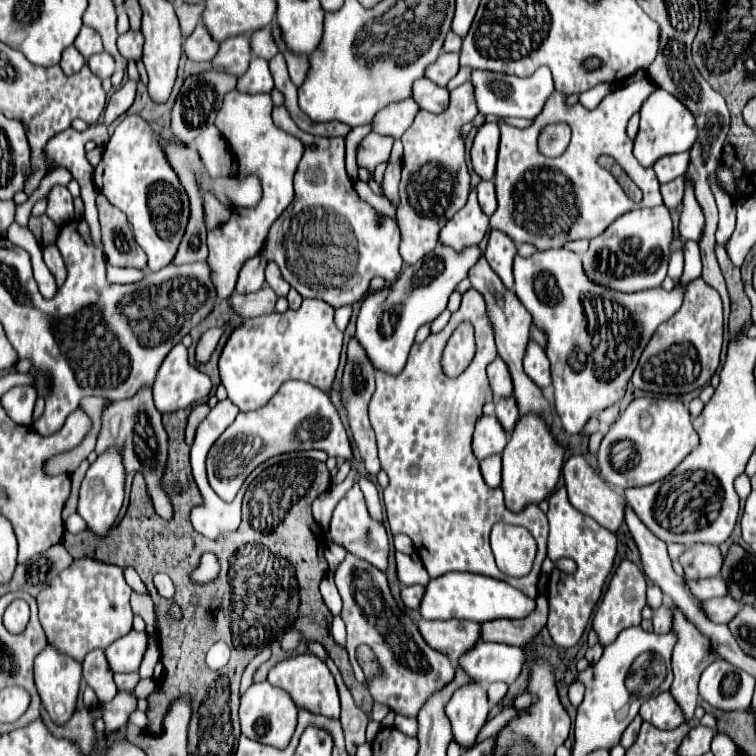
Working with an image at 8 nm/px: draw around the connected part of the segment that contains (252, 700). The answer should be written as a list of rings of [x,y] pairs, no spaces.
[[[268,682],[252,684],[246,694],[240,698],[240,724],[242,724],[242,734],[258,740],[266,746],[272,748],[286,748],[290,744],[290,738],[296,728],[296,718],[298,718],[298,708],[290,694],[278,690],[276,686]]]

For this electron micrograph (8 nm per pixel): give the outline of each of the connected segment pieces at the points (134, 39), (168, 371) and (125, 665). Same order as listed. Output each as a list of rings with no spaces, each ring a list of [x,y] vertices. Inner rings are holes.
[[[128,30],[128,32],[118,36],[118,50],[128,60],[140,60],[142,46],[144,46],[144,40],[142,40],[142,32],[140,30],[138,32]]]
[[[176,344],[158,370],[154,404],[160,414],[172,414],[207,399],[211,390],[208,374],[192,366],[188,350],[182,344]]]
[[[130,630],[106,648],[106,658],[112,672],[138,672],[148,648],[148,634]]]

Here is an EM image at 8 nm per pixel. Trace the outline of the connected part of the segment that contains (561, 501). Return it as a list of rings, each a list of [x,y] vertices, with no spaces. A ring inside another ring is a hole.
[[[558,488],[548,498],[548,522],[550,522],[550,536],[548,536],[548,558],[552,562],[560,558],[572,558],[576,562],[576,570],[572,574],[564,574],[558,568],[552,570],[548,582],[548,632],[552,640],[562,648],[572,648],[582,638],[582,632],[592,616],[596,602],[602,596],[604,580],[610,576],[616,558],[616,534],[602,528],[594,518],[580,514],[568,502],[566,488]]]

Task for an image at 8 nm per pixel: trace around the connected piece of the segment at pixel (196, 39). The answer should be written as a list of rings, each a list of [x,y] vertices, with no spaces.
[[[198,24],[196,30],[184,40],[184,52],[190,60],[210,62],[218,54],[218,42],[206,32],[204,24]]]

